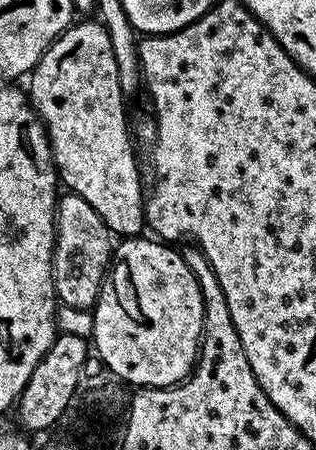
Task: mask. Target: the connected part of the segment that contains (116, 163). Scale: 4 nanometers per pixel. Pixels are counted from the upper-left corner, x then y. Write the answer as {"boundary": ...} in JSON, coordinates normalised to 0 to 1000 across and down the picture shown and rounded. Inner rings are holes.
{"boundary":[[[313,47],[247,49],[218,56],[130,124],[85,176],[82,216],[149,296],[165,364],[177,371],[187,402],[199,411],[206,404],[225,429],[259,436],[259,444],[272,444],[272,453],[285,453],[285,462],[323,480],[358,522],[430,524],[462,502],[456,440],[449,422],[443,431],[443,387],[430,373],[430,351],[418,344],[418,316],[405,309],[405,262],[392,256],[399,211],[380,200],[351,84],[339,62]]]}

